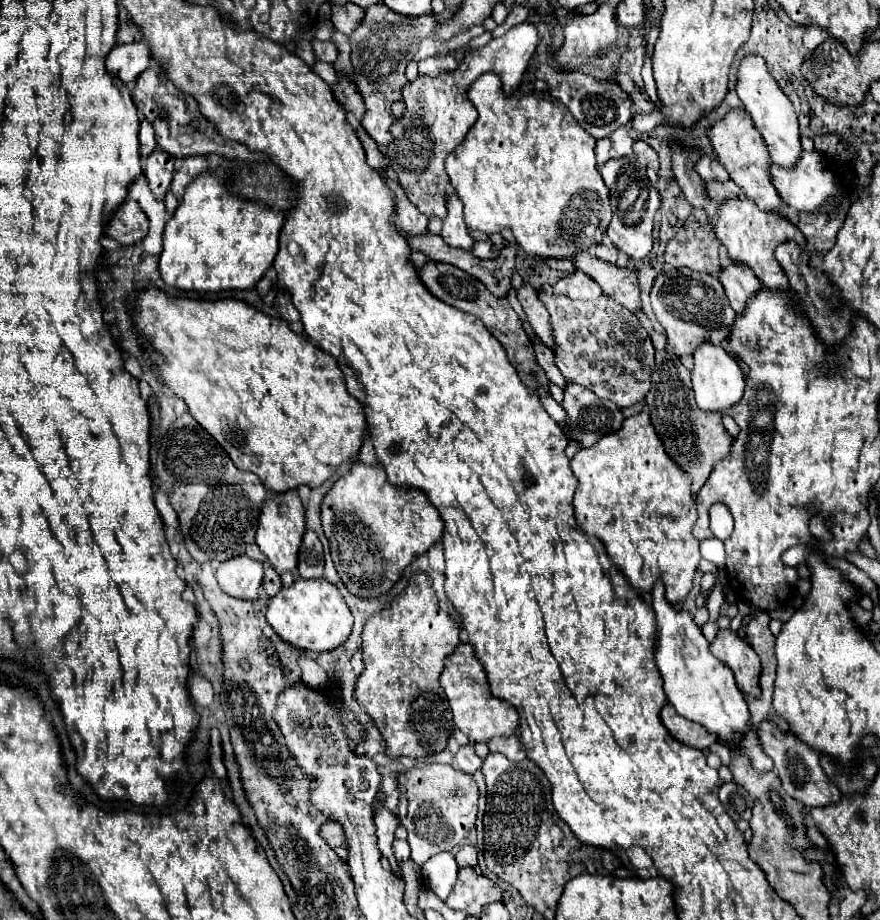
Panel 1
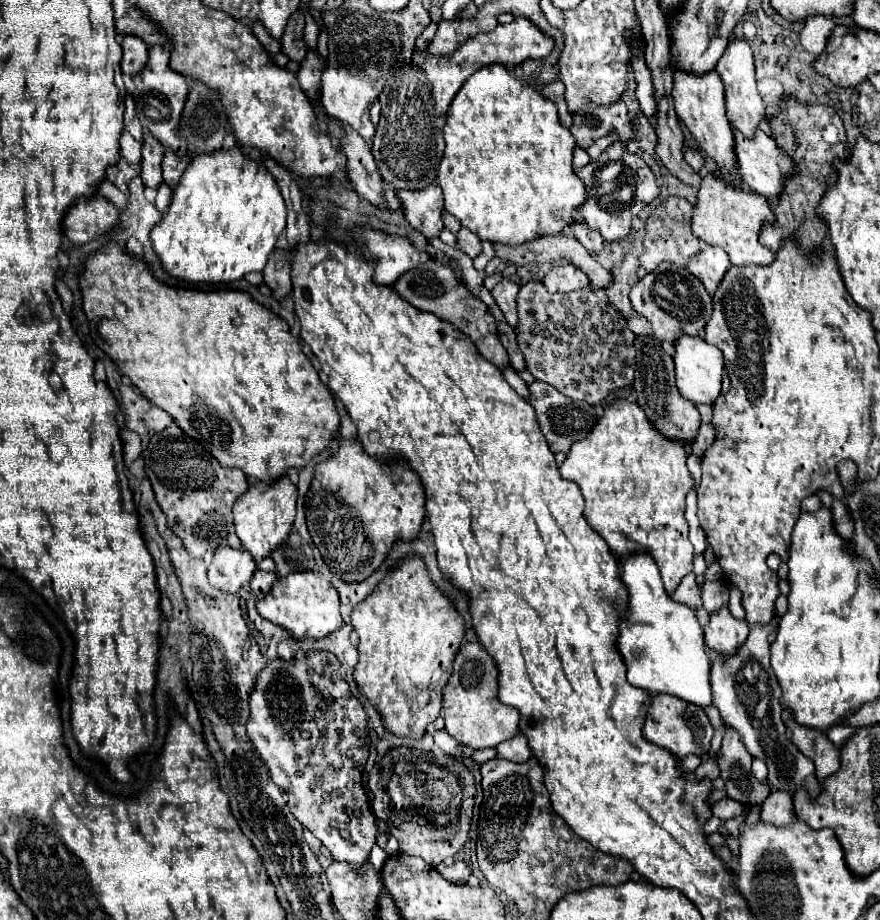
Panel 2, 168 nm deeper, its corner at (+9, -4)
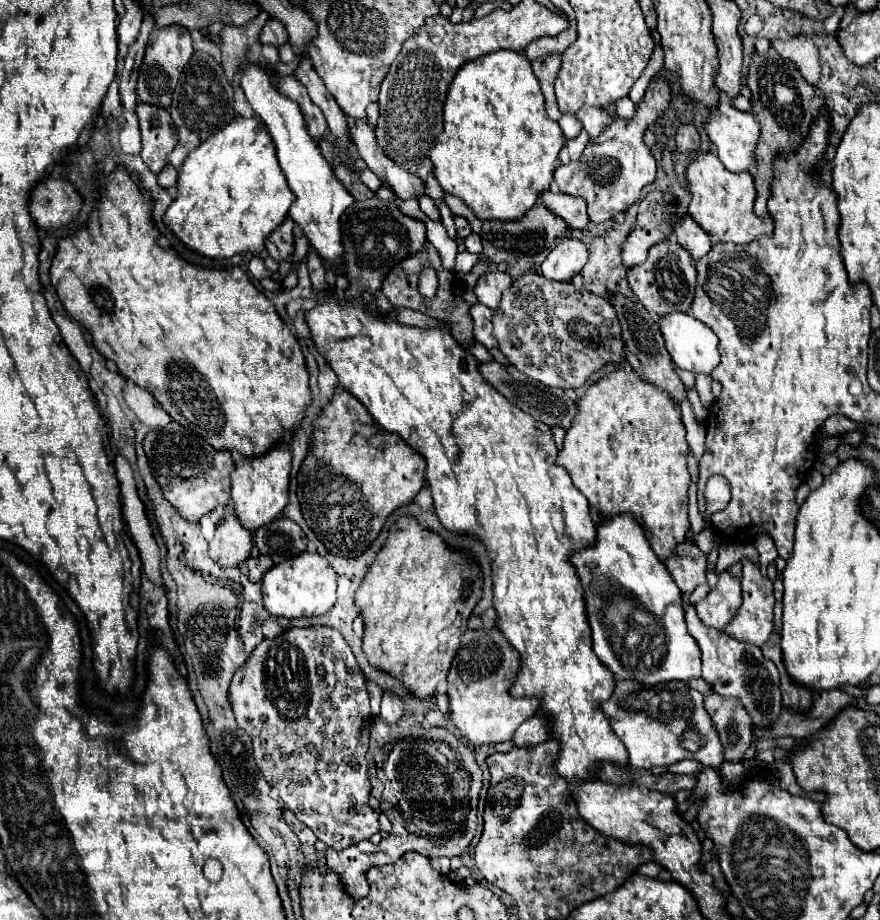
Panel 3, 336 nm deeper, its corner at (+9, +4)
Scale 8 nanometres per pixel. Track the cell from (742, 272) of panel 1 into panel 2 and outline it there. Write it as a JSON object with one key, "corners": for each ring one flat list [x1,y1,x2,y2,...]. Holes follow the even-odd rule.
{"corners":[[704,246,702,252,698,252,698,256,694,256,688,264,690,272,706,286,710,294,714,294,714,288,718,288,730,266,732,264,726,252,722,252,718,246]]}

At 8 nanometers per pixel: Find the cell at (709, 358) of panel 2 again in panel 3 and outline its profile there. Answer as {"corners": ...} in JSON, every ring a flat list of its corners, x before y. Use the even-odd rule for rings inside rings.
{"corners":[[672,312,660,318,660,330,666,342,666,350,670,352,674,364,682,370,690,370,696,374,710,374,714,370,714,366,718,366,720,362,720,354,718,354,718,336,700,320,696,320,694,316,686,314,686,312]]}

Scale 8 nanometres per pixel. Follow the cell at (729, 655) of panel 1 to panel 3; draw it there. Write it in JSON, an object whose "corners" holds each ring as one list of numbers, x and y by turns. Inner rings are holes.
{"corners":[[724,570,720,572,718,584,700,602,696,602,696,612,706,626,722,630,734,618,740,604,742,604,740,578]]}

